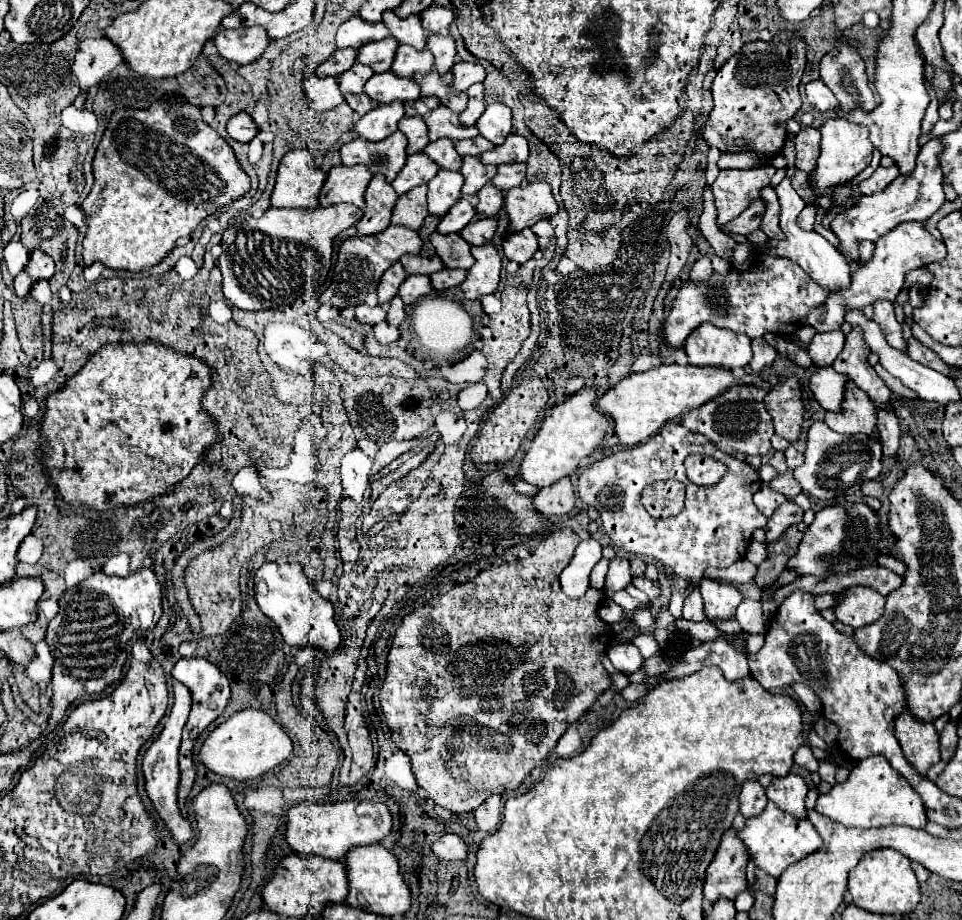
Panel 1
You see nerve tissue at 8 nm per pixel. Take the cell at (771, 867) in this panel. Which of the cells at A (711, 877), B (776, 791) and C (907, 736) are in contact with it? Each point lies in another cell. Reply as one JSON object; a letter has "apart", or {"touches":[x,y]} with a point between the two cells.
{"A":{"touches":[744,844]},"B":{"touches":[785,811]},"C":"apart"}

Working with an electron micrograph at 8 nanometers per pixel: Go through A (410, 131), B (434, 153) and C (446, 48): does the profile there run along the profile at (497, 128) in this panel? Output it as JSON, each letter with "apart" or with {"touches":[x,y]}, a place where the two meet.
{"A":"apart","B":"apart","C":"apart"}

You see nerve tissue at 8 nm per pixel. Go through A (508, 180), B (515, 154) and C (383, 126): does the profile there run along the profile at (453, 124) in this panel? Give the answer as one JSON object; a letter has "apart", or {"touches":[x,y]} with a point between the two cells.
{"A":"apart","B":"apart","C":"apart"}

